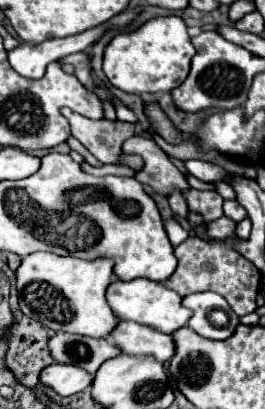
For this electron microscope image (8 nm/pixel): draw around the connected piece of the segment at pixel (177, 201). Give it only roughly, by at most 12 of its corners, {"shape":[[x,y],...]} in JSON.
{"shape":[[180,191],[168,197],[172,213],[188,217],[188,207]]}

